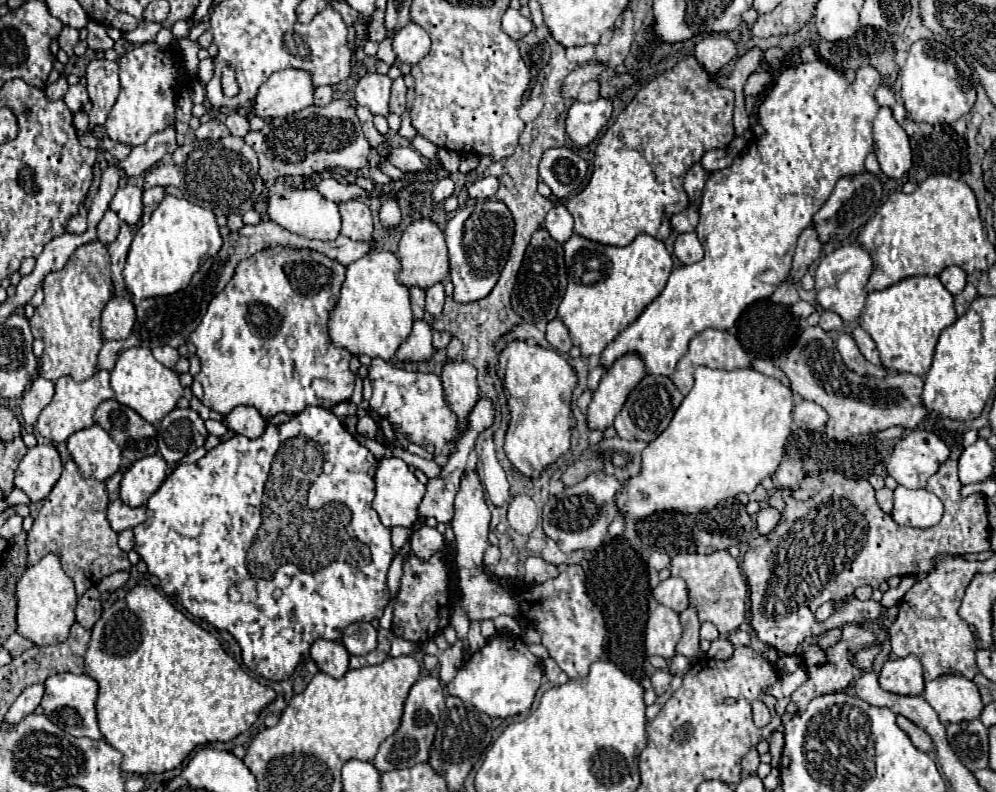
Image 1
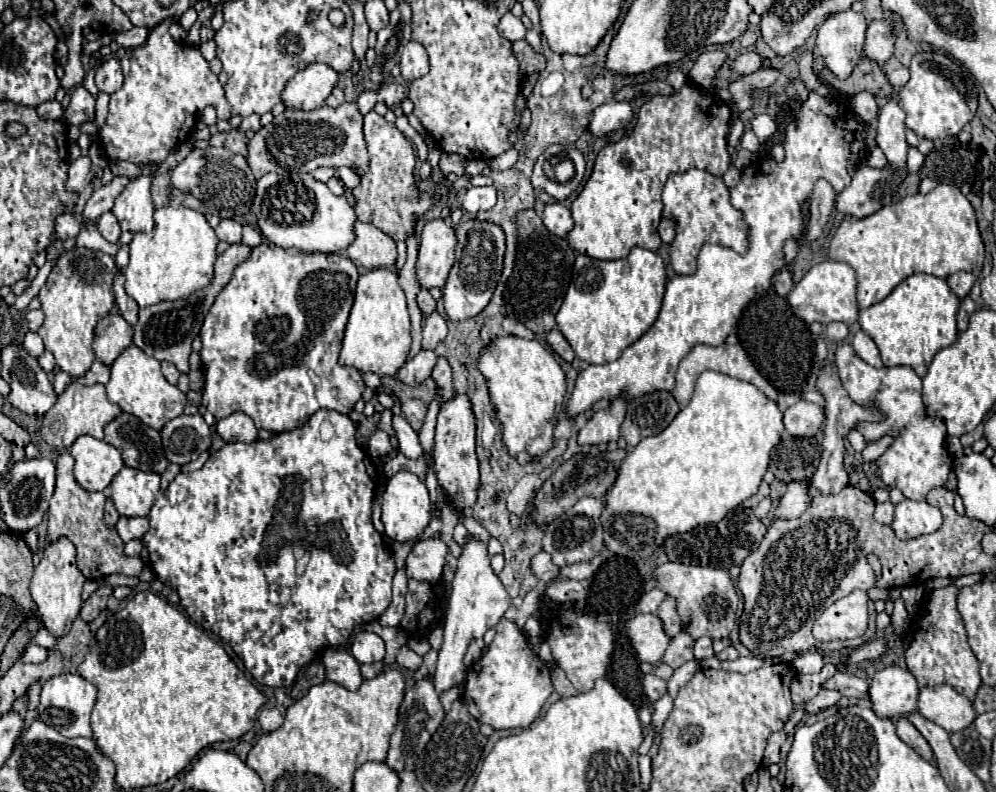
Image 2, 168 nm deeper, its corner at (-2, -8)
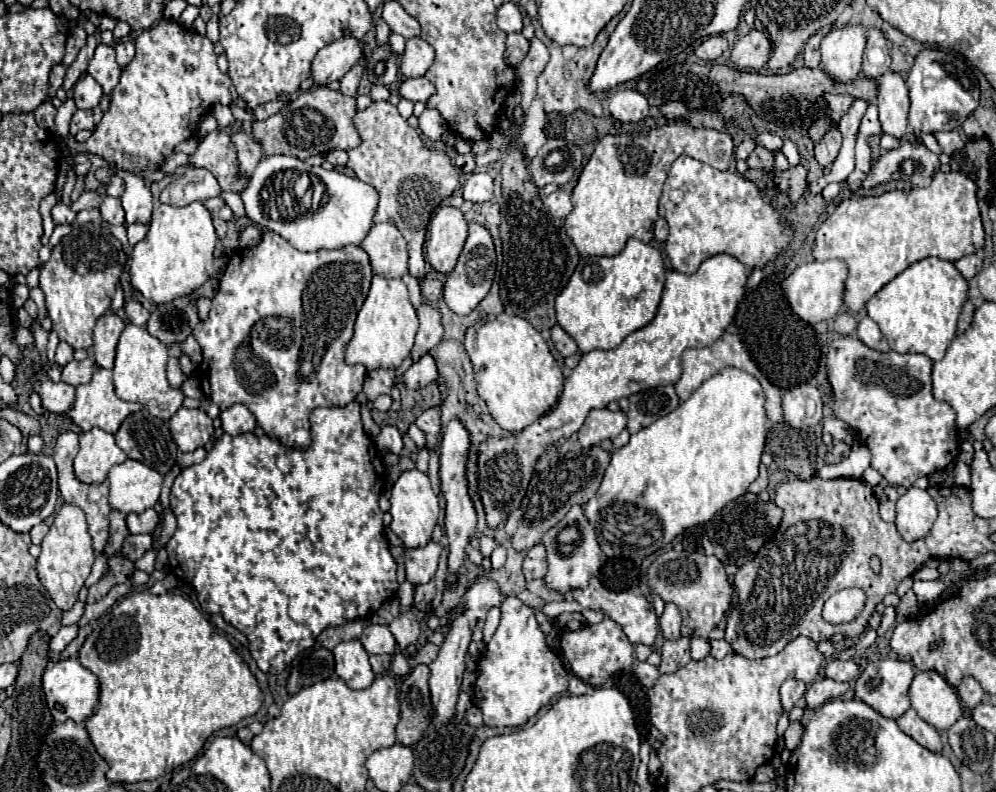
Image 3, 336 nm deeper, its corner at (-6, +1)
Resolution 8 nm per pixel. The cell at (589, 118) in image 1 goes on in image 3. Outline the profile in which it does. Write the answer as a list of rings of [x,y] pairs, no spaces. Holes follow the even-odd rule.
[[[615,91],[611,93],[609,111],[619,121],[641,121],[649,115],[649,103],[639,91]]]

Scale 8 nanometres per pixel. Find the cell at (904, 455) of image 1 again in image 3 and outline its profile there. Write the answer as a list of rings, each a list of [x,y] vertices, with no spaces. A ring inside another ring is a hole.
[[[855,335],[835,339],[827,353],[827,379],[833,389],[833,415],[857,433],[859,441],[871,451],[871,467],[875,467],[893,487],[911,487],[917,477],[945,469],[959,455],[955,411],[951,405],[935,401],[931,393],[931,369],[933,361],[927,355],[901,355],[897,351],[881,353],[869,349]]]

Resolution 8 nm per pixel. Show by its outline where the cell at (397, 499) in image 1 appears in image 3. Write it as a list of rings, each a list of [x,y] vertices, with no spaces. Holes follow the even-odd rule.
[[[411,469],[397,479],[391,491],[391,515],[393,515],[391,531],[403,541],[405,549],[423,547],[431,541],[431,533],[439,517],[439,503],[437,495],[431,489],[431,481],[425,473],[421,473],[419,469]]]

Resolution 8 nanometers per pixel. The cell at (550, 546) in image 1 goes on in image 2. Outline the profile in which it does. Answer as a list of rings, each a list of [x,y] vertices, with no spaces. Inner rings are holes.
[[[541,550],[533,560],[531,560],[531,570],[533,574],[541,580],[541,582],[549,582],[553,578],[557,578],[559,568],[551,562],[551,554],[547,554],[545,550]]]

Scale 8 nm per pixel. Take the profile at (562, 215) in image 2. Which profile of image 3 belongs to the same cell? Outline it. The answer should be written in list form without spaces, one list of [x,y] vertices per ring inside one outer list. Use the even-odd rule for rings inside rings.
[[[557,189],[557,191],[551,193],[549,197],[545,197],[543,205],[547,207],[547,211],[549,211],[553,217],[561,217],[561,219],[567,217],[567,215],[571,213],[571,209],[573,209],[571,199],[569,199],[569,193],[565,193],[565,191],[561,191],[561,189]]]

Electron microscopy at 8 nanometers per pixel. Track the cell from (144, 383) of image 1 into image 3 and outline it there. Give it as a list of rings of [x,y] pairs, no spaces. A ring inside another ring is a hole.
[[[127,323],[121,339],[117,343],[117,355],[115,355],[115,369],[113,369],[113,383],[115,393],[123,401],[139,401],[143,407],[149,409],[151,415],[159,419],[171,419],[175,411],[181,407],[185,395],[181,389],[173,389],[167,383],[167,347],[147,333],[145,327],[137,327],[133,323]]]

